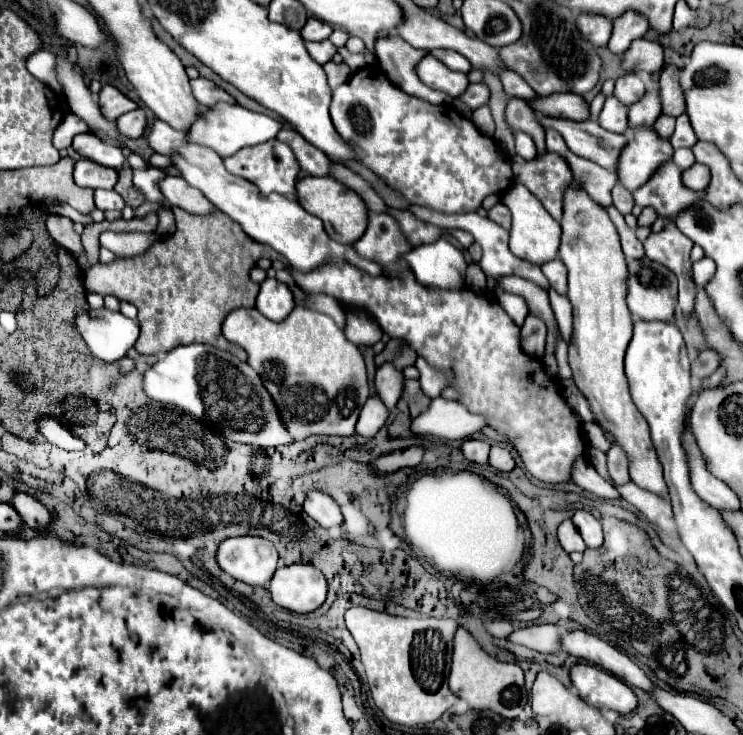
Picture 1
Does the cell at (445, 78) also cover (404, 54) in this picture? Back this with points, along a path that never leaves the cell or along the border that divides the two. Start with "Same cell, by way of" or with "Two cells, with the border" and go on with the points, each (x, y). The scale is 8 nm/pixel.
Two cells, with the border (429, 53), (416, 64), (415, 71), (418, 78), (426, 86), (445, 92), (454, 100)

